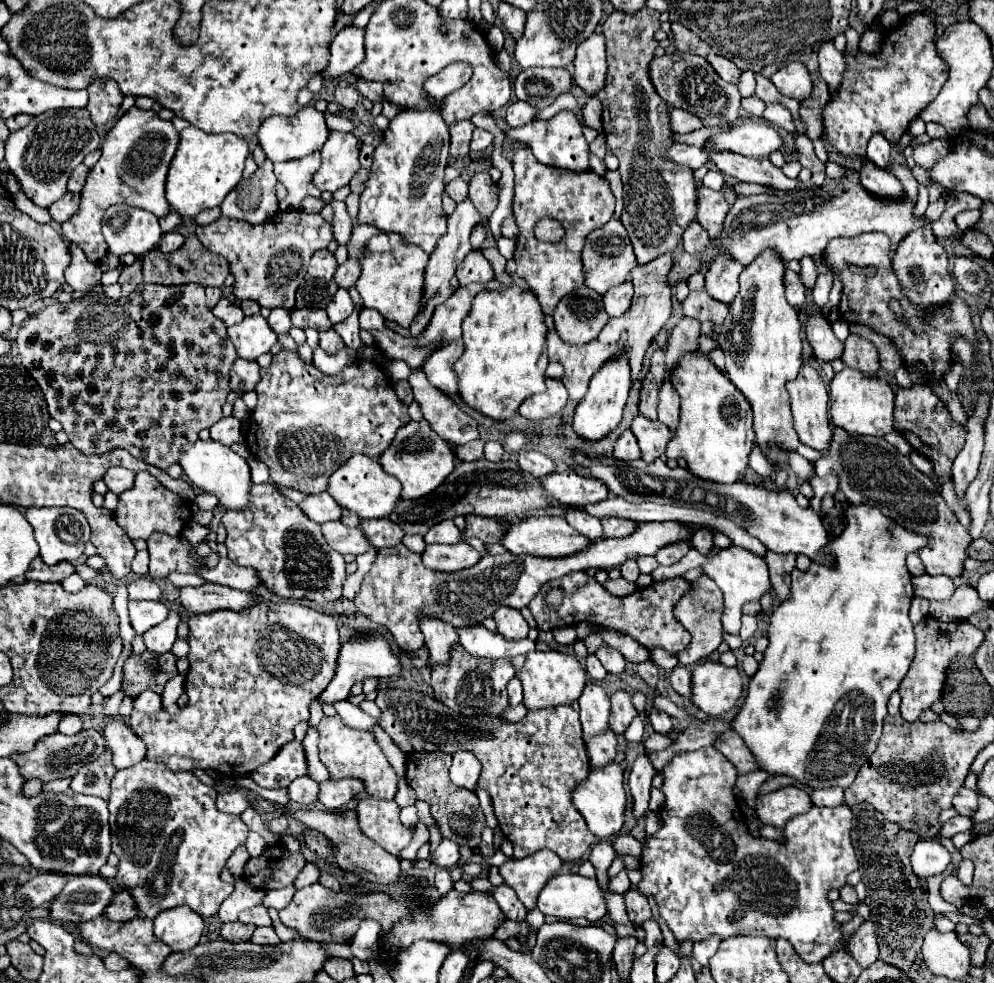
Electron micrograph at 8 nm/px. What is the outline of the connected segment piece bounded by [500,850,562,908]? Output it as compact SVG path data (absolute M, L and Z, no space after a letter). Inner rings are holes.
M548 850L530 854L522 860L512 860L500 866L500 874L508 886L512 886L526 908L536 906L536 898L544 884L560 870L562 860Z

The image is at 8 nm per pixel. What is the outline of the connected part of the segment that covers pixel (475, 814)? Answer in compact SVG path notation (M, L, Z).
M416 752L406 758L406 778L408 784L414 788L418 800L426 800L432 808L432 816L440 826L444 838L454 840L458 846L476 848L480 844L480 834L486 828L484 814L480 810L478 796L470 790L456 788L448 778L452 756L446 752Z

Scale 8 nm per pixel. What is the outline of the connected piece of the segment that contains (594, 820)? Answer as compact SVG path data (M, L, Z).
M612 762L604 768L598 768L598 770L592 768L588 780L584 784L580 784L572 794L572 800L574 800L576 808L580 810L580 814L584 816L588 830L600 840L616 838L624 826L624 812L626 812L628 796L626 796L624 784L622 784L622 774L624 774L624 770L616 762Z

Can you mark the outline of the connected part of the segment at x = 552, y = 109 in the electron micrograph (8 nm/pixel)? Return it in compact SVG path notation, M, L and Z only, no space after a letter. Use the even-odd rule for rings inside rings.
M568 90L568 92L564 92L564 96L558 96L554 104L550 104L548 108L544 108L544 110L538 114L538 118L548 120L548 118L552 118L554 114L558 114L560 110L572 110L572 112L578 116L580 124L584 124L584 122L582 122L582 108L580 108L580 104L576 102L576 98L572 96L572 92L570 92L570 90Z

